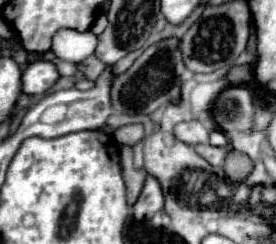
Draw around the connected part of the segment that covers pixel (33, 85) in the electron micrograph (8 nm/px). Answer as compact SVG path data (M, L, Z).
M36 61L24 67L22 73L22 91L26 95L40 95L46 93L56 81L60 79L60 73L52 61Z

